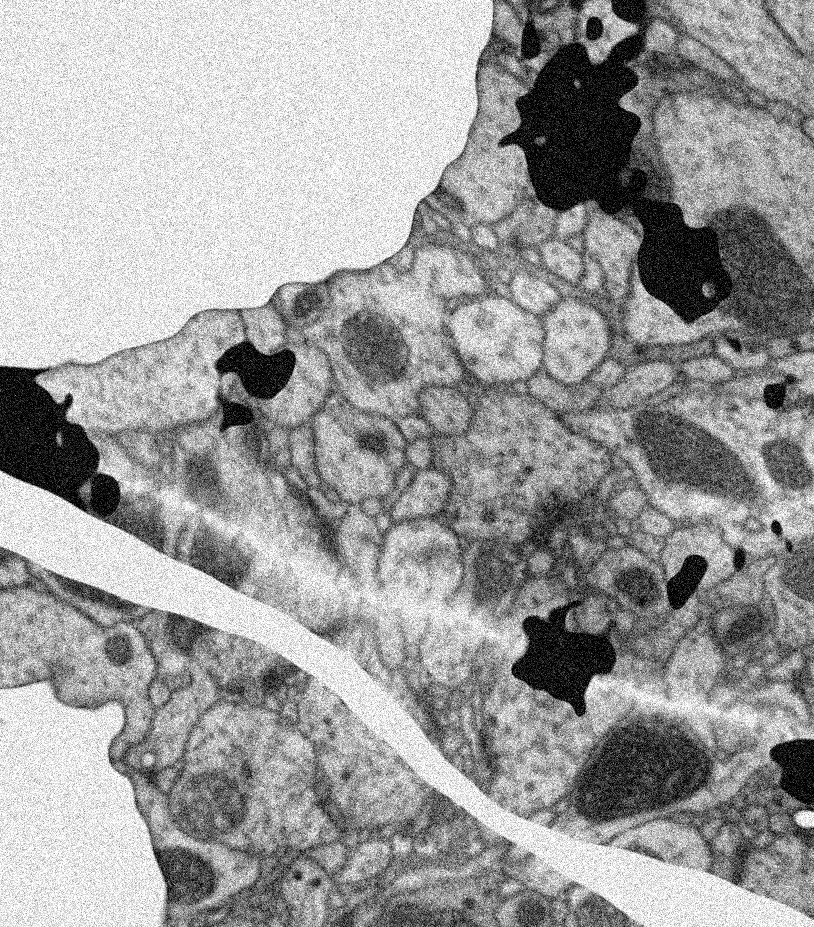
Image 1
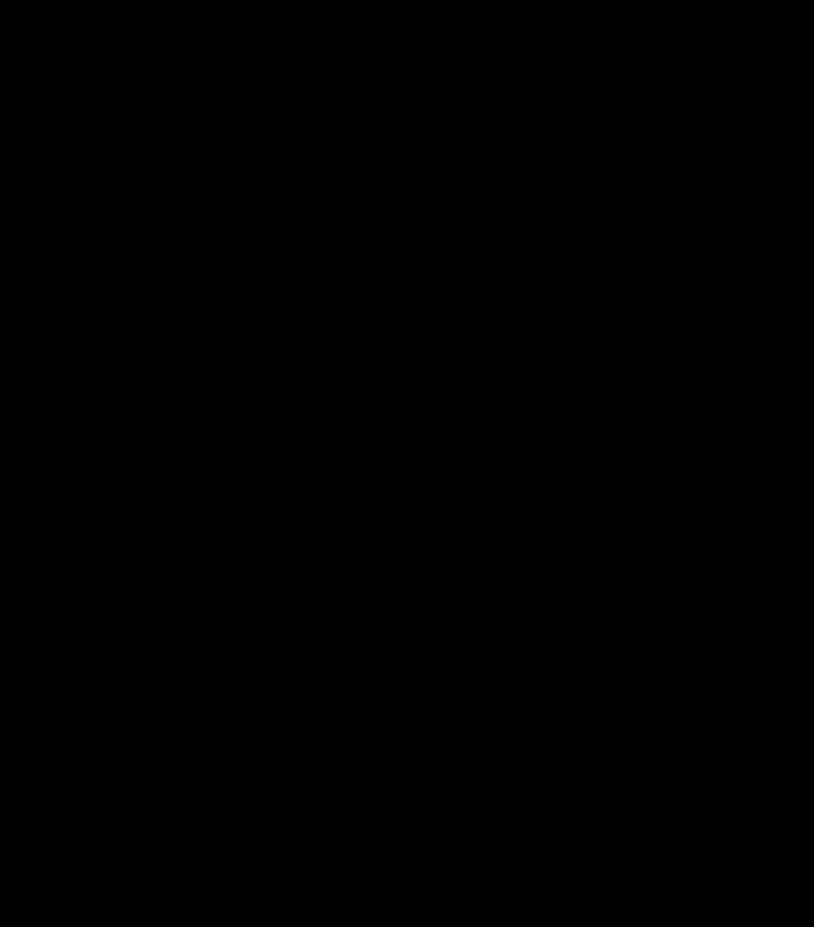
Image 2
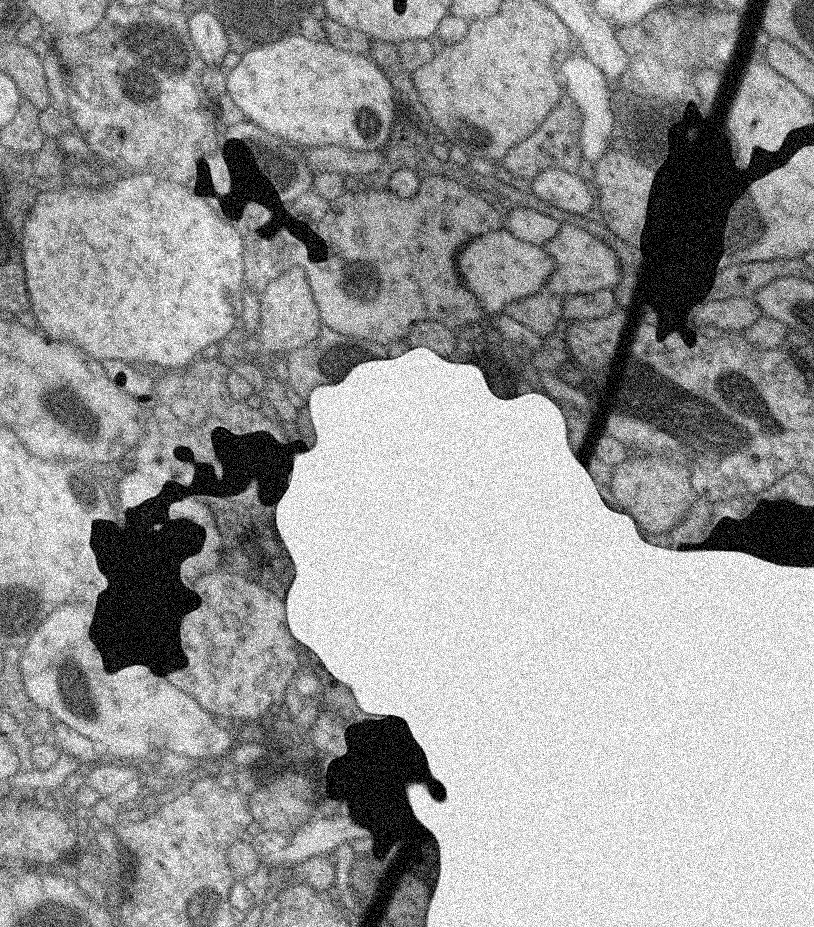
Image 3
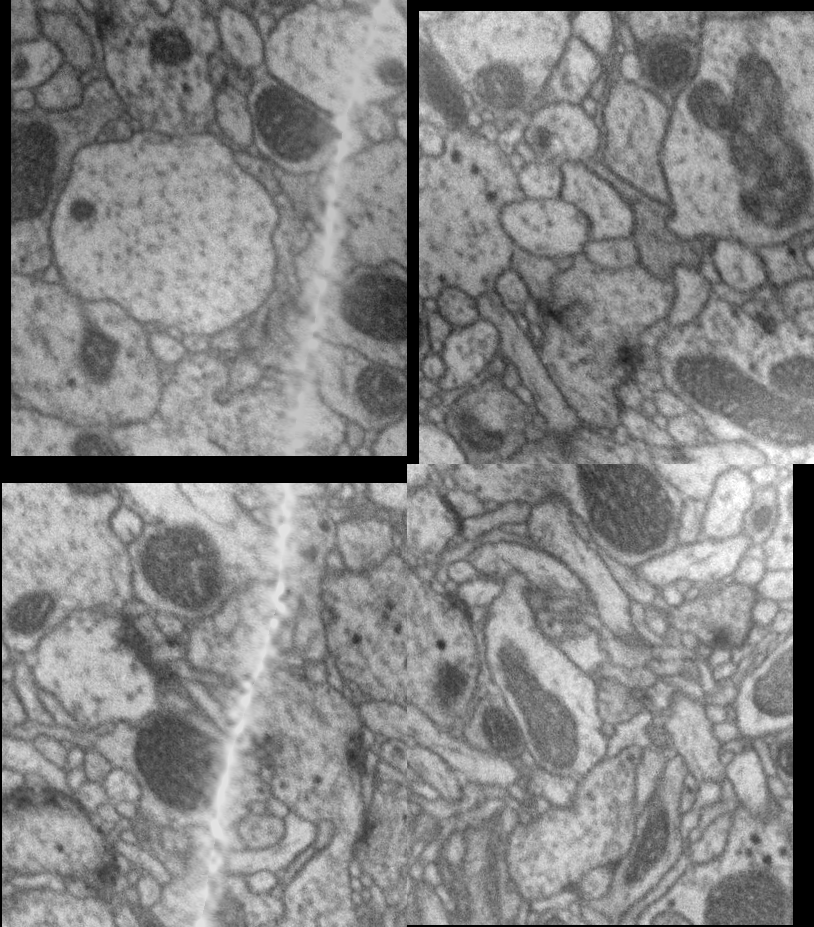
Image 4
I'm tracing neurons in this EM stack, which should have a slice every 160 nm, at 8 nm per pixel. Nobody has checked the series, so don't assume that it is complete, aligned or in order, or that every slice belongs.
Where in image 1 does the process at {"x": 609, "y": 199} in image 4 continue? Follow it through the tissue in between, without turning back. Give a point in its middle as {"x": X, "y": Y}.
{"x": 578, "y": 341}

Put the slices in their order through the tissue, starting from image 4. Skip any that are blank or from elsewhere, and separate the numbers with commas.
4, 3, 1

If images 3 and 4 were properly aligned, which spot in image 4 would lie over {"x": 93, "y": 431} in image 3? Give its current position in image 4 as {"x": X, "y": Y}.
{"x": 108, "y": 385}

